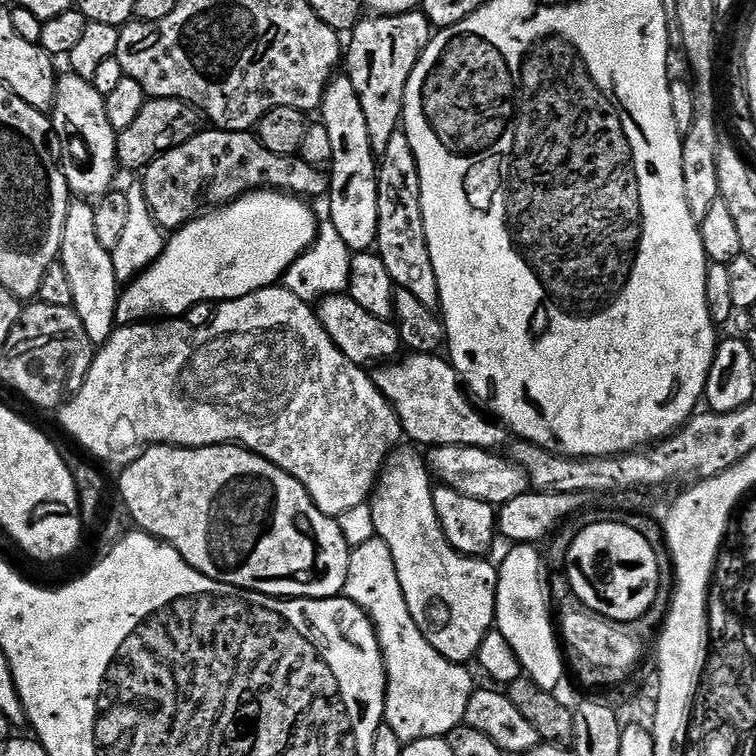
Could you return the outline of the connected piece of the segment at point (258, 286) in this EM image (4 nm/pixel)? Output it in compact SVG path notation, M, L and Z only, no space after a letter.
M253 190L246 196L239 196L237 200L230 204L223 205L207 214L201 214L182 228L175 229L174 234L167 237L164 245L164 252L152 265L137 276L131 284L121 291L120 301L116 304L117 325L139 324L149 318L183 318L190 309L199 304L211 304L213 302L223 302L226 300L237 300L243 296L254 294L263 288L271 288L283 277L285 270L300 257L307 248L316 240L316 230L318 219L312 213L311 203L305 202L301 197L291 195L287 192L277 192L275 190Z

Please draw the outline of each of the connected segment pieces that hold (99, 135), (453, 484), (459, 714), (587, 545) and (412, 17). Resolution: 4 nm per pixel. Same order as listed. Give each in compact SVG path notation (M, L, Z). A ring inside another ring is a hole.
M71 74L61 75L56 81L56 102L50 113L53 129L61 132L68 140L84 147L88 155L88 165L83 168L76 164L72 168L74 180L80 188L85 188L90 195L99 197L105 190L111 189L112 175L118 172L116 162L116 137L117 133L110 126L110 118L106 118L106 106L104 96L95 89L90 80L83 80L80 76Z
M441 444L427 453L429 469L443 487L458 490L466 498L499 506L529 491L528 474L521 470L507 455L497 454L486 448L474 446L446 446ZM432 452L432 453L431 453Z
M377 538L349 551L348 577L344 583L343 595L368 615L376 631L388 675L388 693L384 696L384 723L394 730L401 743L405 745L426 738L444 738L460 727L464 723L466 706L474 691L472 676L465 665L442 658L442 654L438 654L438 650L434 650L434 646L426 642L422 630L418 630L418 622L414 622L410 606L406 606L402 582L398 582L398 570L394 570L394 554L390 554L390 546L386 546L386 542Z
M604 520L601 524L585 523L569 544L572 545L564 564L568 584L589 613L617 622L637 622L647 617L656 601L662 575L660 560L649 537L638 534L638 530L630 530L627 522L615 524Z
M420 10L393 16L369 15L350 33L352 41L346 44L346 75L354 90L358 90L358 102L362 102L362 114L366 114L366 130L370 130L372 150L377 154L386 150L390 134L401 127L410 74L433 35L432 25Z

